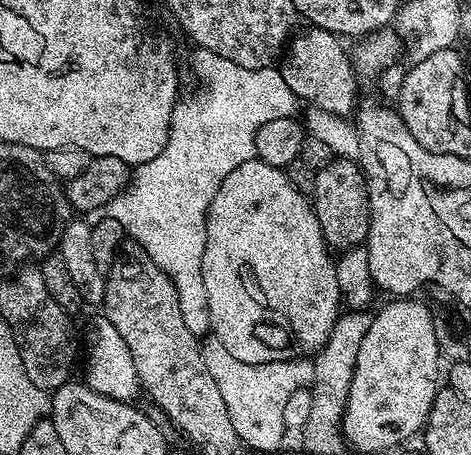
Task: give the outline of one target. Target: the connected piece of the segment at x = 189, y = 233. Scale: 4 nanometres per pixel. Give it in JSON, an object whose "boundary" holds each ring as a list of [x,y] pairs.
{"boundary":[[[196,50],[195,75],[203,82],[203,91],[195,95],[195,100],[187,108],[176,110],[171,117],[171,132],[167,138],[165,149],[153,157],[153,161],[140,163],[134,168],[133,178],[126,191],[117,197],[108,199],[97,209],[84,214],[83,219],[92,227],[98,221],[116,219],[121,221],[128,238],[133,237],[142,247],[146,258],[154,261],[174,283],[178,293],[178,304],[185,325],[197,337],[208,334],[211,328],[208,297],[205,292],[203,275],[203,259],[205,237],[207,236],[207,210],[217,193],[217,189],[241,165],[256,158],[255,134],[265,121],[290,119],[296,114],[297,100],[285,85],[282,70],[274,66],[261,69],[245,69],[241,65],[233,65],[233,61],[222,59],[217,53]]]}

